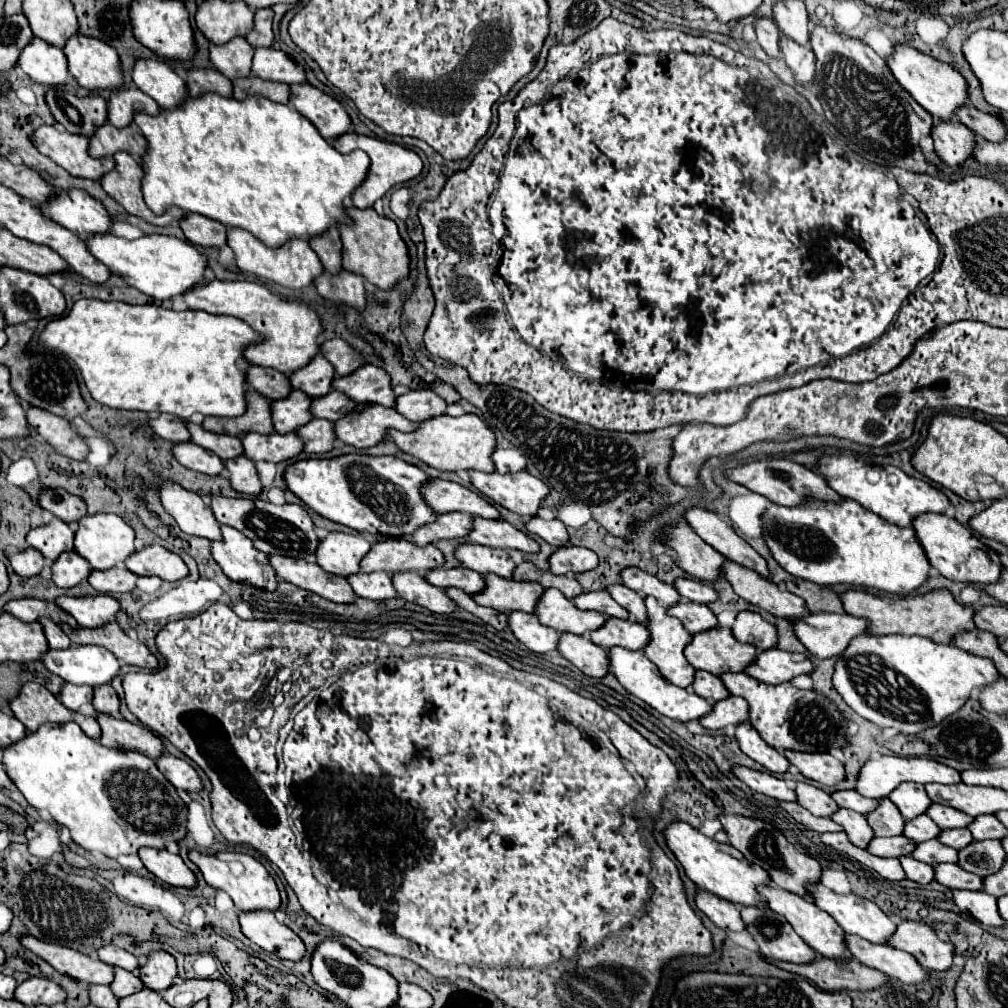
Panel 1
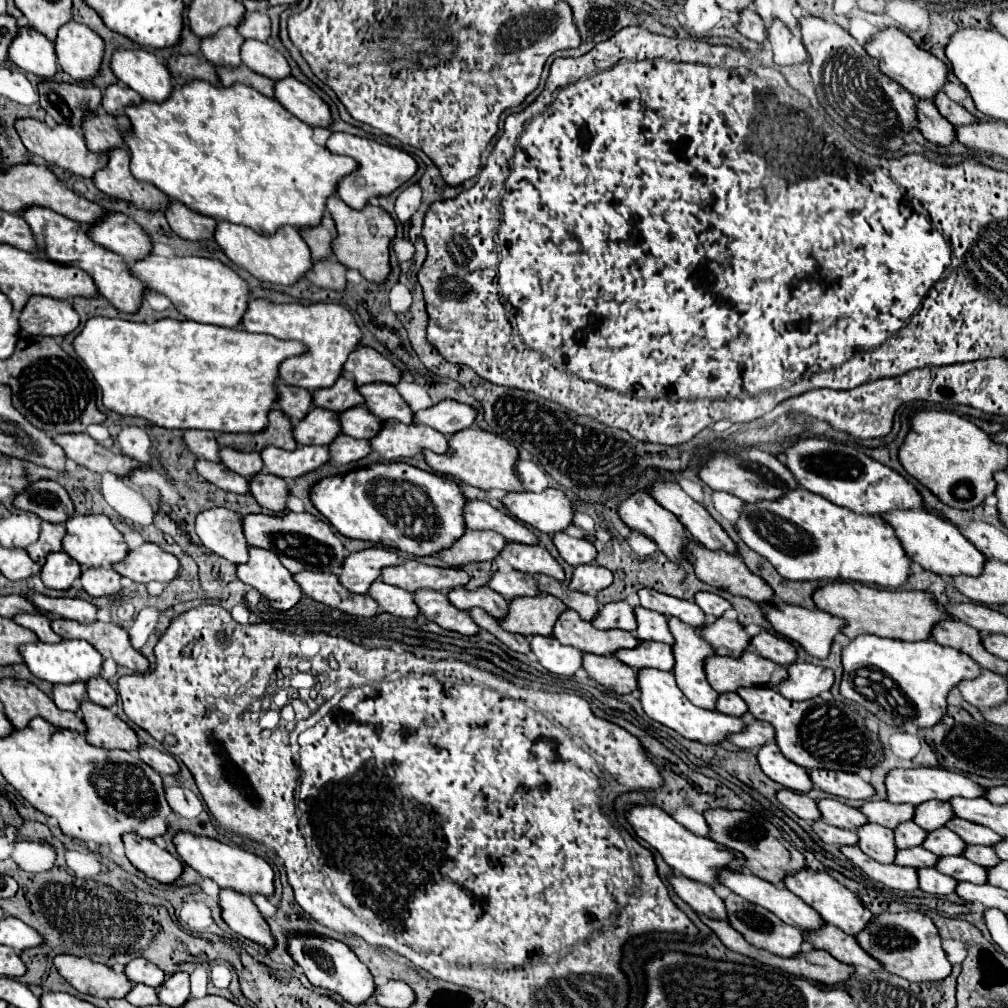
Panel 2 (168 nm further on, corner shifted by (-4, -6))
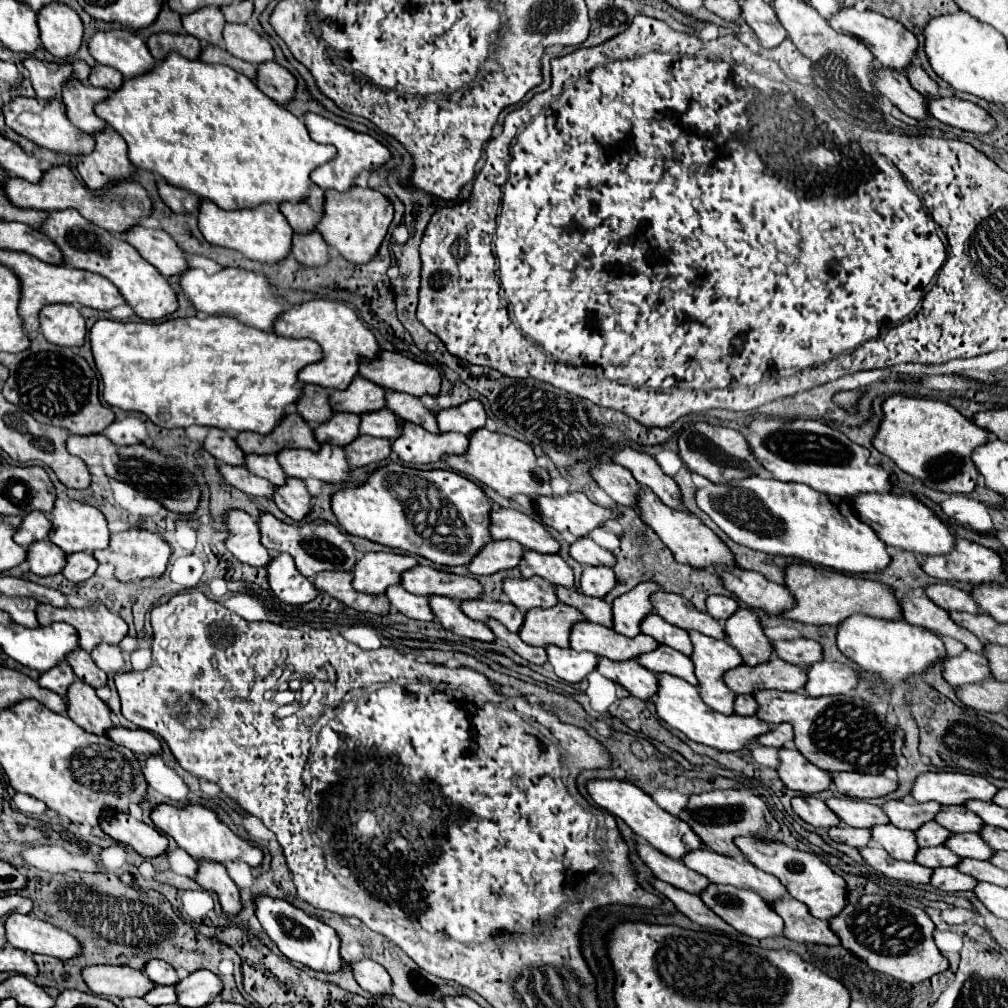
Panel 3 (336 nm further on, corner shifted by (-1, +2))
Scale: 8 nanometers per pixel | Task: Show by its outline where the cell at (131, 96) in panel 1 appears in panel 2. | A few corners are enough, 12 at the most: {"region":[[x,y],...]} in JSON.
{"region":[[108,86],[102,108],[118,116],[142,98],[132,88]]}

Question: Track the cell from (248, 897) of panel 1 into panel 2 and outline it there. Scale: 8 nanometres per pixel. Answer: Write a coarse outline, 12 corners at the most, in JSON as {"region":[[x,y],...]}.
{"region":[[176,834],[200,876],[246,896],[274,896],[264,858],[206,836]]}

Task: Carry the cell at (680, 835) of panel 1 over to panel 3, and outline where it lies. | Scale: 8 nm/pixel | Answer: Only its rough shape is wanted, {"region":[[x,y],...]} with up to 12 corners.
{"region":[[587,780],[593,802],[663,854],[701,848],[695,832],[625,780]]}

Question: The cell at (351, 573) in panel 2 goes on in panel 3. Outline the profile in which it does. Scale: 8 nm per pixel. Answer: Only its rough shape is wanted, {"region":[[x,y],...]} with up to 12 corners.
{"region":[[369,552],[353,570],[353,588],[385,594],[417,566],[413,556]]}

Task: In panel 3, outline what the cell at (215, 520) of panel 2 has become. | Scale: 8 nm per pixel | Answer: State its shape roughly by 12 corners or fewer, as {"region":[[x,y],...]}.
{"region":[[241,510],[227,514],[227,548],[235,558],[265,568],[273,554],[259,526]]}

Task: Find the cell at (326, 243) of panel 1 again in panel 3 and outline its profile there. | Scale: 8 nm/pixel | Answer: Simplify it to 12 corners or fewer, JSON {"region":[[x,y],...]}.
{"region":[[323,190],[279,210],[295,232],[311,232],[323,216]]}

